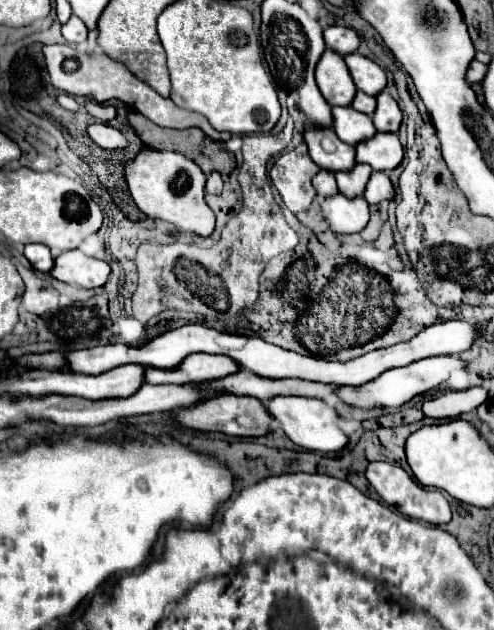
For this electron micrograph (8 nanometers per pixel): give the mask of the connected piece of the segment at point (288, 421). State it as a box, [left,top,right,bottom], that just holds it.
[265,396,347,452]

